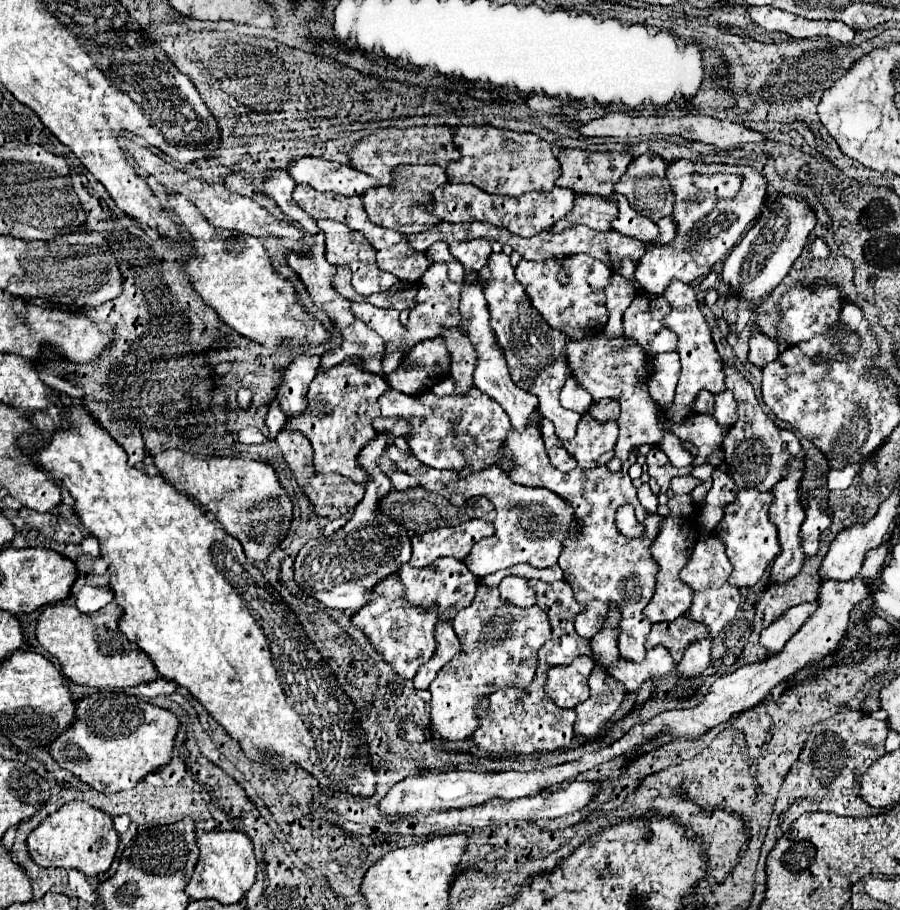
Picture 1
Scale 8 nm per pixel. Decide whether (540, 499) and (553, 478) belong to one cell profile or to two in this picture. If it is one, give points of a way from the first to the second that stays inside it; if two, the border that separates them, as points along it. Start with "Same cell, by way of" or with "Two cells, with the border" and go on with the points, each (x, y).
Two cells, with the border (509, 476), (510, 480), (522, 486), (546, 488), (547, 491), (554, 492), (555, 495), (559, 496), (559, 499), (562, 499), (571, 507), (575, 519)

